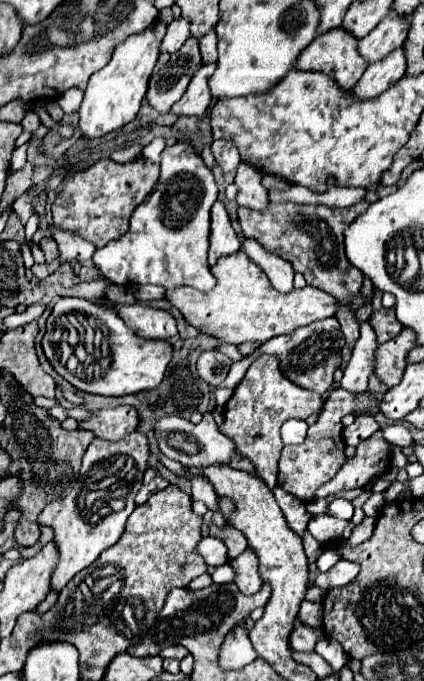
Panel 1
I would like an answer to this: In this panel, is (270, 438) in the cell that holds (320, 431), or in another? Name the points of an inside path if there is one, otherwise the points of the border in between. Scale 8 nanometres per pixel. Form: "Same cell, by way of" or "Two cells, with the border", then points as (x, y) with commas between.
Two cells, with the border (278, 485), (278, 463), (281, 459), (281, 450), (283, 450), (283, 446), (285, 445)

